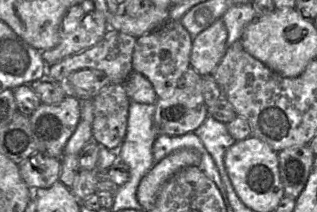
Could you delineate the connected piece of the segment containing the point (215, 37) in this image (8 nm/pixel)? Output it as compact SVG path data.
M222 18L199 33L192 42L190 66L201 76L212 74L226 52L227 37Z

